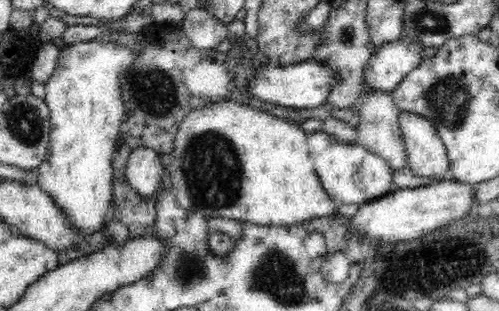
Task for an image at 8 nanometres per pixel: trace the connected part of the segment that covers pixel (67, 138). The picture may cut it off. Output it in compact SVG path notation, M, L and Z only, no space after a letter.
M96 39L66 45L60 51L59 61L51 77L44 83L44 100L50 111L50 141L43 163L36 169L38 185L51 196L52 203L64 216L72 229L77 229L91 241L95 233L104 231L111 217L114 199L113 154L121 142L120 125L124 116L124 103L120 97L120 73L135 63L131 49Z

